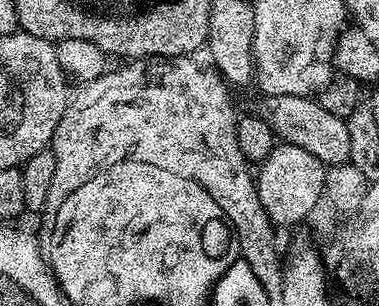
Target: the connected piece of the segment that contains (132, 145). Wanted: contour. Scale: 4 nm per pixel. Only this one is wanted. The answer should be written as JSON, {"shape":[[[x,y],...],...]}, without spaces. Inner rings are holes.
{"shape":[[[185,55],[135,59],[123,62],[118,65],[122,67],[115,71],[114,68],[108,69],[96,81],[85,84],[79,90],[82,92],[67,102],[64,117],[60,117],[60,125],[56,125],[56,133],[50,139],[49,150],[56,157],[56,173],[52,173],[46,207],[57,208],[75,187],[84,185],[84,181],[105,167],[130,158],[148,165],[160,165],[160,169],[168,169],[168,173],[180,173],[180,177],[196,181],[212,196],[216,205],[220,205],[232,227],[240,227],[242,233],[264,233],[266,227],[266,245],[268,239],[276,239],[275,224],[257,196],[251,164],[246,162],[244,153],[240,153],[240,145],[236,141],[239,112],[234,111],[234,103],[230,100],[231,88],[219,72],[213,69],[205,71],[196,60]]]}

